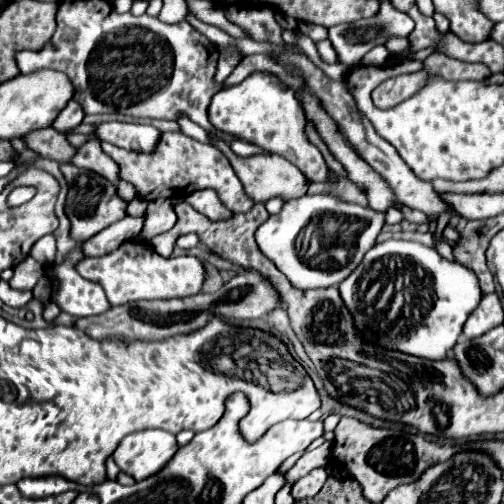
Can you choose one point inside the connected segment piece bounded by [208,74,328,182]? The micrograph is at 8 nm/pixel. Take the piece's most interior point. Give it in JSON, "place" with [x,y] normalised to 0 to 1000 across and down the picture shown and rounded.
{"place":[522,220]}

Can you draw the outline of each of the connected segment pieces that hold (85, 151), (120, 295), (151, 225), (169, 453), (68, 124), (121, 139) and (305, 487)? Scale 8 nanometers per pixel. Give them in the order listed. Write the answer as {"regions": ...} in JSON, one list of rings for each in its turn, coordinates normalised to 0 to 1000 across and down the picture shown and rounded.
{"regions":[[[[171,282],[167,290],[159,290],[151,310],[143,313],[143,325],[206,349],[222,365],[230,365],[238,353],[238,333],[230,333],[230,321],[198,294],[198,282]]],[[[262,472],[234,496],[198,512],[163,512],[151,524],[159,548],[198,560],[220,605],[248,603],[270,595],[339,593],[393,583],[405,556],[405,532],[385,508],[317,508],[290,476]]],[[[302,397],[294,401],[294,417],[286,425],[286,452],[282,468],[302,476],[306,468],[337,456],[349,444],[349,421],[341,397]]],[[[282,853],[254,861],[234,881],[222,909],[240,935],[270,952],[282,952],[317,937],[317,929],[325,929],[325,921],[341,913],[349,893],[349,869],[337,857]]],[[[139,198],[139,202],[131,206],[131,214],[127,214],[127,218],[111,230],[111,238],[103,242],[103,254],[111,254],[115,262],[143,258],[143,254],[151,254],[151,250],[163,242],[163,234],[167,234],[167,222],[163,222],[159,206],[147,202],[147,198]]],[[[202,242],[190,254],[198,282],[222,282],[266,302],[306,302],[321,262],[298,246],[266,242]]],[[[627,929],[627,933],[619,933],[611,944],[595,948],[595,952],[583,960],[583,968],[579,968],[579,984],[583,984],[587,992],[627,984],[627,980],[635,976],[635,968],[643,964],[643,948],[651,948],[651,940],[647,940],[643,929]]]]}

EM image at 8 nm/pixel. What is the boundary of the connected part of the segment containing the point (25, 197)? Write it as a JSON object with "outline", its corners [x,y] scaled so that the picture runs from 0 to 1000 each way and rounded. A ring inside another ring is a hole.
{"outline":[[[32,369],[20,381],[20,409],[40,409],[40,405],[56,401],[67,385],[71,385],[71,373],[63,373],[63,369]]]}

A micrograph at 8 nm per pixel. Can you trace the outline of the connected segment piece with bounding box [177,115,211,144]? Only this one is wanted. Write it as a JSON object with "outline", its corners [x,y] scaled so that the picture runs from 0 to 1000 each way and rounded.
{"outline":[[[361,228],[355,238],[351,238],[351,244],[357,252],[357,258],[367,268],[381,272],[395,282],[407,284],[407,286],[419,286],[419,278],[413,270],[413,264],[399,254],[395,248],[383,244],[377,240],[371,230]]]}

